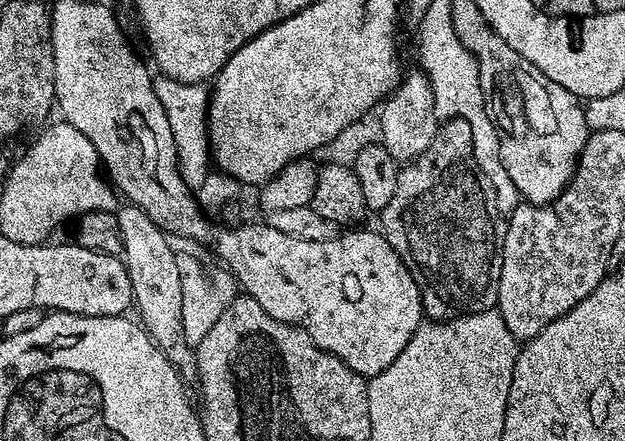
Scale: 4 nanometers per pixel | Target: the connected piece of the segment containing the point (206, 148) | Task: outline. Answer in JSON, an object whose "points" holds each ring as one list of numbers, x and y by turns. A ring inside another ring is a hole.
{"points":[[176,78,154,79,157,100,169,116,169,128,173,128,173,140,179,157,179,172,192,191,197,192,204,184,208,171,213,166,213,147,207,138,207,107,209,90,202,82,182,82]]}

